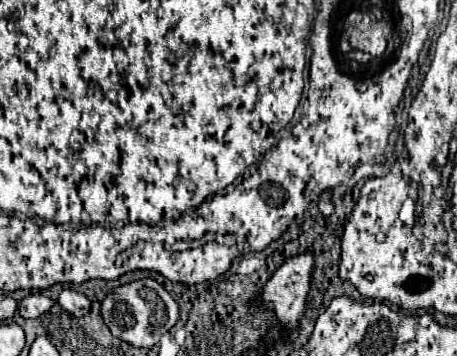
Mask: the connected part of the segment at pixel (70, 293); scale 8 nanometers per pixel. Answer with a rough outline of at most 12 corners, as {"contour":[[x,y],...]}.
{"contour":[[63,289],[59,305],[75,317],[91,311],[91,301],[83,293]]}

